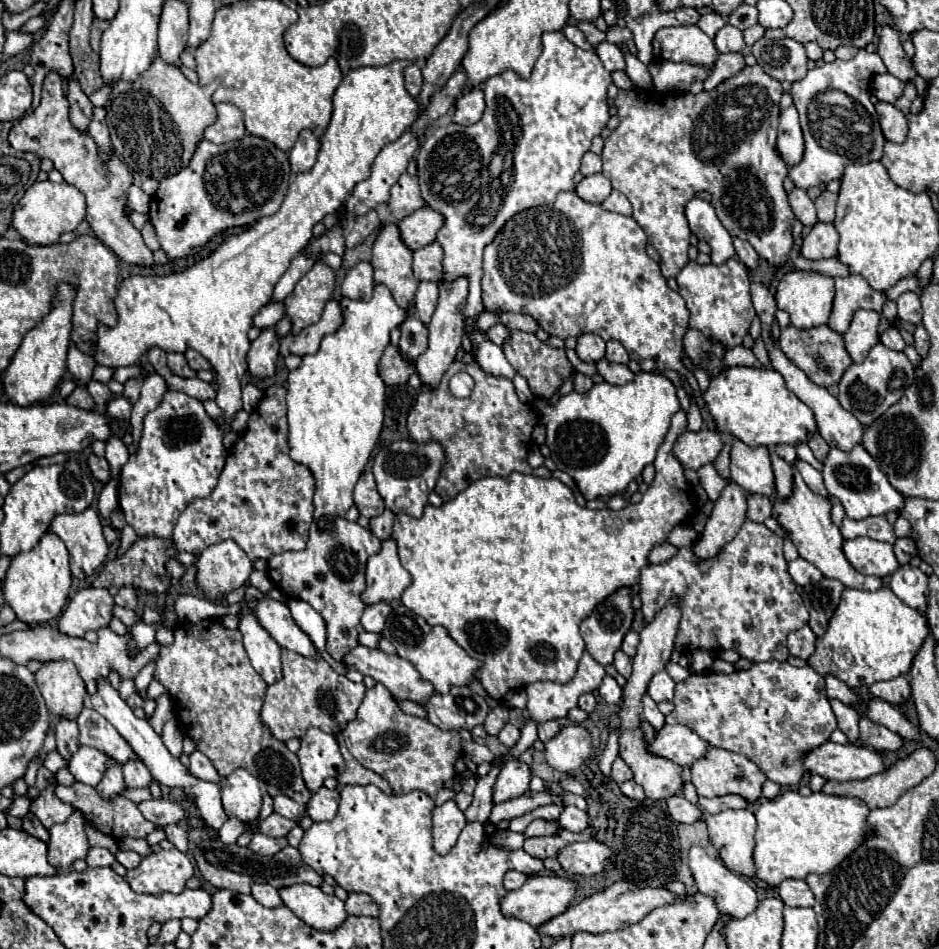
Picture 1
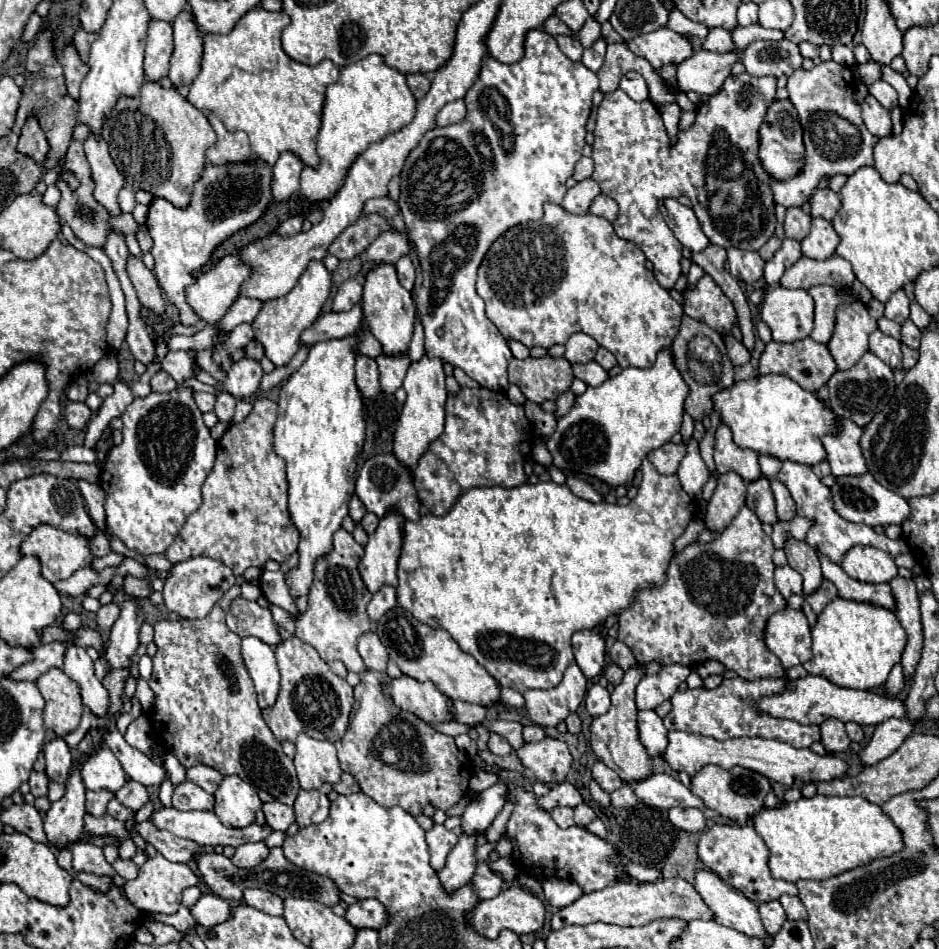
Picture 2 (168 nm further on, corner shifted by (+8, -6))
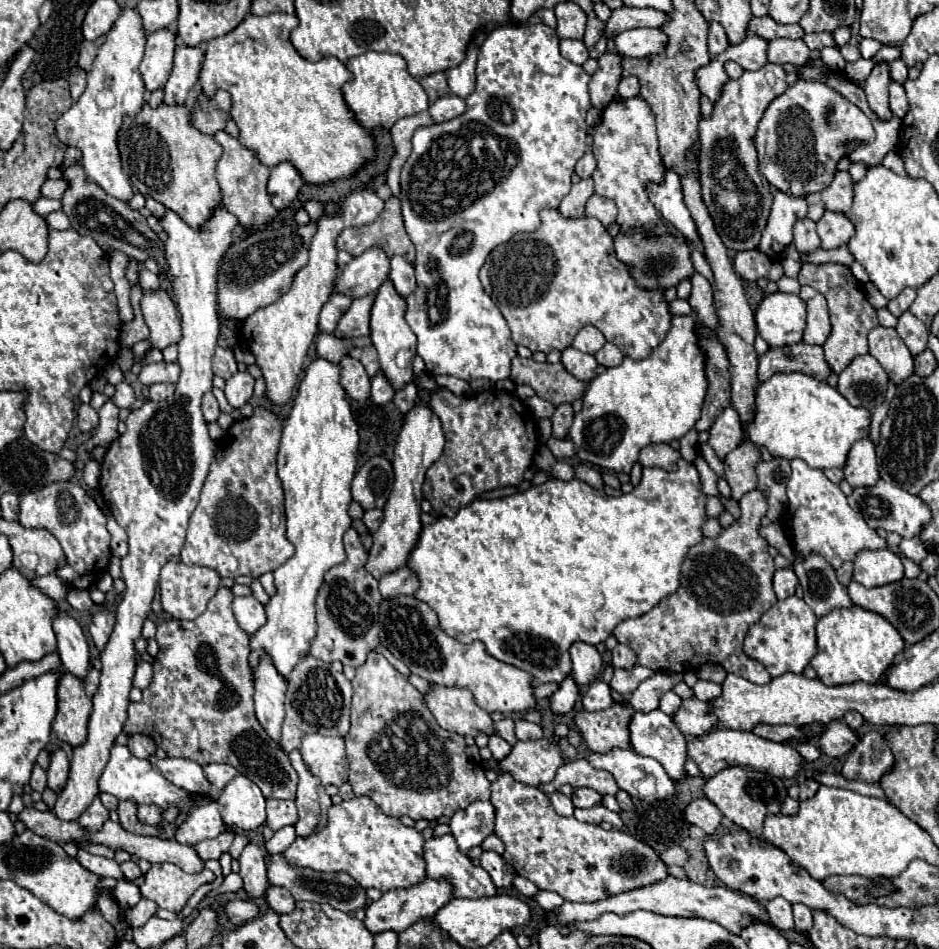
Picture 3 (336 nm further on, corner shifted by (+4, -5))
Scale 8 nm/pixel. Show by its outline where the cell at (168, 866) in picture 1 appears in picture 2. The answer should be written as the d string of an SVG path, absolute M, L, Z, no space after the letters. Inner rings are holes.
M155 854L149 858L141 868L135 880L127 880L123 886L123 894L143 912L161 912L161 914L175 914L181 906L181 892L187 886L195 886L199 882L197 874L187 864L177 864L167 860L163 854Z

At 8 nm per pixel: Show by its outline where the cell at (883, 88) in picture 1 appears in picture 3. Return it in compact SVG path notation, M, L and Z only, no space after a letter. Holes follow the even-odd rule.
M895 81L889 87L889 107L891 107L891 113L899 119L903 119L909 111L909 101L907 101L905 89L903 89L903 85L899 85Z

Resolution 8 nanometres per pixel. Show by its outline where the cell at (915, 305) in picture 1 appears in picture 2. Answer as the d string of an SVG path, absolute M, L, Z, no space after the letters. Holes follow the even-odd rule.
M897 290L885 304L885 318L895 320L897 324L903 324L905 320L909 320L909 298L905 296L903 290Z

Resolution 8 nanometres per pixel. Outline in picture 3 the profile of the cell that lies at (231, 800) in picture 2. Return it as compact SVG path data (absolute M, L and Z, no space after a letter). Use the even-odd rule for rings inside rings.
M237 775L219 793L221 817L237 833L249 833L265 823L265 797L261 789L243 775Z

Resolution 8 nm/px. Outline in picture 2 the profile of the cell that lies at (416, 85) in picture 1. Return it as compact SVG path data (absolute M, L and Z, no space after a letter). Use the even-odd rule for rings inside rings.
M407 74L407 86L411 88L413 96L419 100L419 98L423 98L423 96L427 94L431 82L429 82L429 78L423 76L423 74Z

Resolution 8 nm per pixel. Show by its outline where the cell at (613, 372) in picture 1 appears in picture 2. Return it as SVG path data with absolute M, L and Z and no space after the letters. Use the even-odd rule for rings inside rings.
M587 362L587 364L573 364L573 372L579 380L587 382L589 386L599 386L603 380L609 378L609 372L601 368L597 362Z

